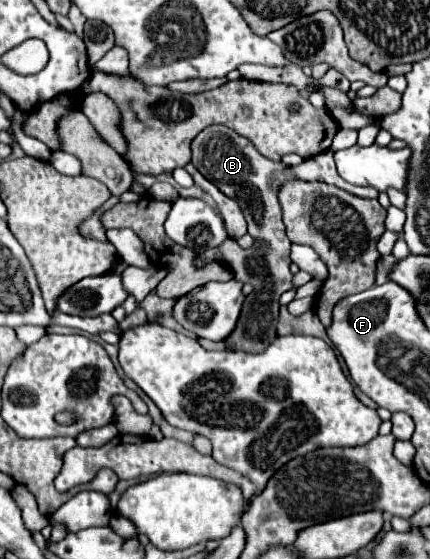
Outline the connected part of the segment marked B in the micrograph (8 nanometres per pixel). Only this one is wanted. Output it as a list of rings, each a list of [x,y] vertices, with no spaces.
[[[212,127],[212,131],[202,131],[194,139],[192,165],[208,181],[212,181],[226,197],[238,201],[238,205],[248,221],[248,233],[256,241],[254,249],[250,249],[252,253],[250,253],[248,249],[242,249],[234,239],[226,239],[220,247],[199,251],[194,265],[202,267],[208,261],[228,265],[234,273],[234,279],[238,279],[242,283],[250,283],[254,287],[254,291],[244,301],[244,307],[242,307],[242,313],[240,313],[240,319],[238,319],[234,333],[224,343],[228,349],[242,349],[248,353],[260,353],[276,337],[276,321],[278,321],[278,307],[280,307],[278,299],[284,291],[292,289],[292,273],[288,269],[292,263],[290,261],[290,245],[292,243],[286,237],[284,223],[282,223],[282,209],[280,209],[280,203],[276,199],[278,185],[282,185],[282,181],[290,181],[290,179],[304,179],[304,181],[324,181],[324,183],[336,185],[352,195],[358,195],[358,197],[378,197],[378,191],[374,187],[358,187],[358,185],[344,181],[336,173],[332,149],[318,153],[310,159],[304,159],[296,167],[288,167],[282,161],[272,161],[272,159],[260,155],[258,149],[246,137],[234,133],[228,127]]]

